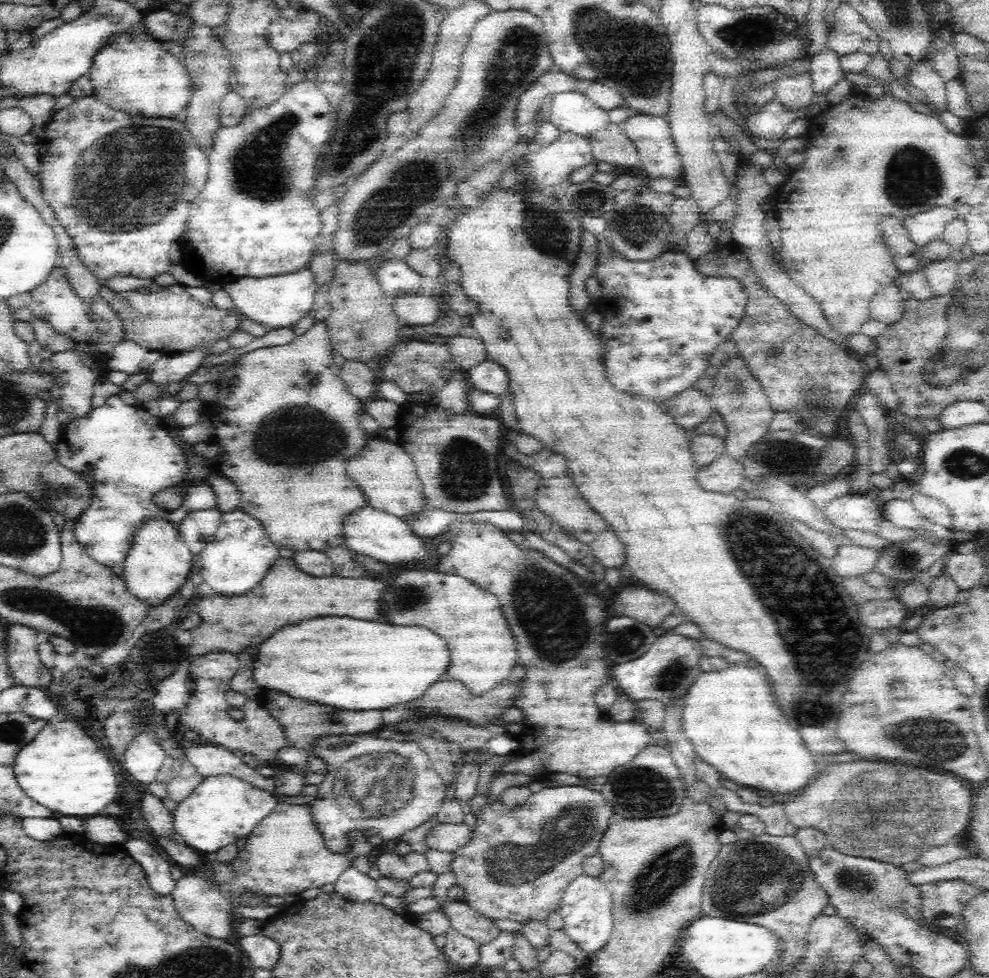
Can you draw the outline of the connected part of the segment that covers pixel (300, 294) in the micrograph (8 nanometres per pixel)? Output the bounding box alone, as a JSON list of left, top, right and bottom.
[222,268,317,330]

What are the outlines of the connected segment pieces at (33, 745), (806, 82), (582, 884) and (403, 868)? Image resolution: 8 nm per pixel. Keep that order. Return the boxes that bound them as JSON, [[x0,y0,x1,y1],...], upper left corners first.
[[14,720,119,818],[775,73,819,113],[559,874,612,957],[374,851,429,882]]

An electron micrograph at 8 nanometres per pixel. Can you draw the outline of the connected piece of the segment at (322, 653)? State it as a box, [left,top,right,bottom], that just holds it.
[253,616,450,710]

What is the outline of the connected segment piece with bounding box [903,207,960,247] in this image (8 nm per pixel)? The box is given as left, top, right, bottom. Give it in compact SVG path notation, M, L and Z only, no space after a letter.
M934 207L905 218L903 225L912 242L923 247L933 240L942 238L946 224L956 218L960 217L955 208Z

